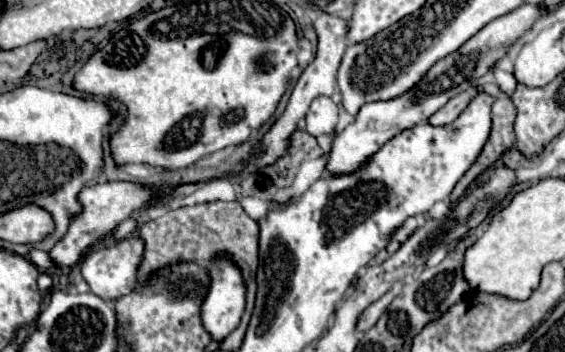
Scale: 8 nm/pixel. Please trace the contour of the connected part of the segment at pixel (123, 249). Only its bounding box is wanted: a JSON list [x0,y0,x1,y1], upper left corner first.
[81,237,143,301]

